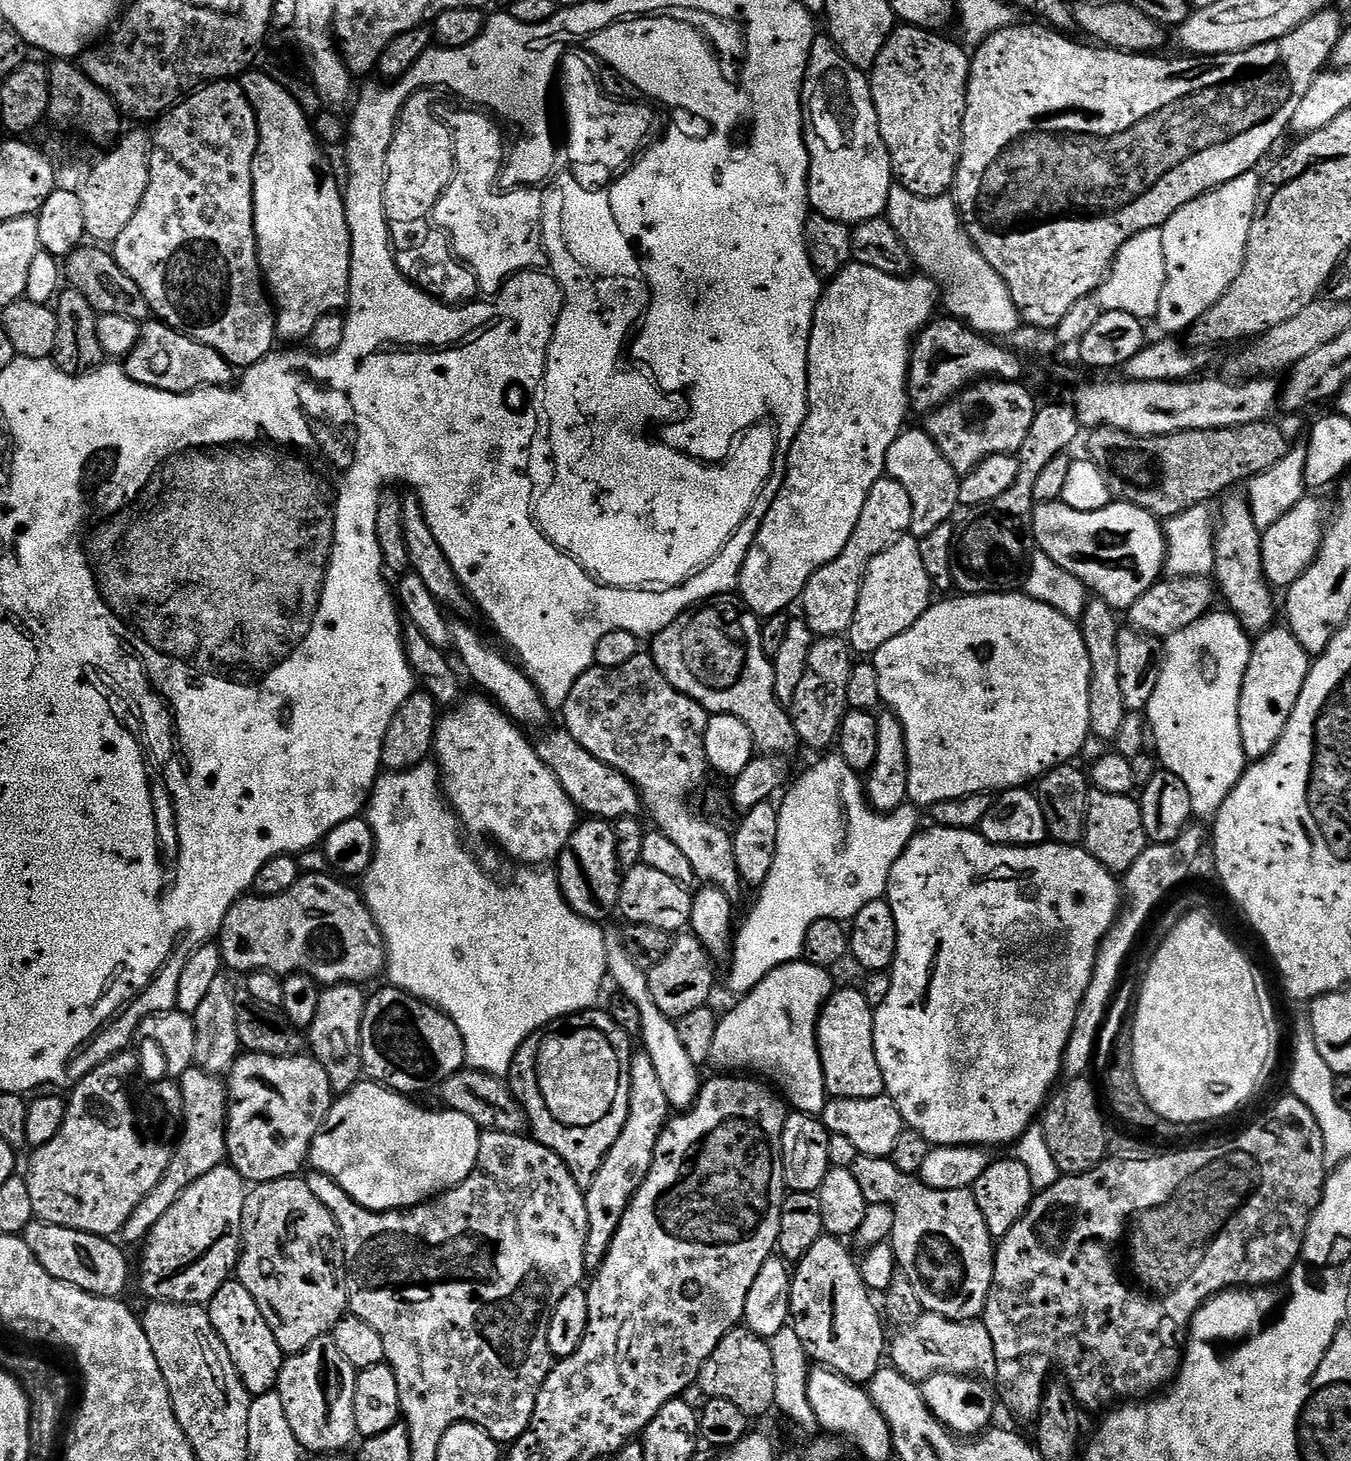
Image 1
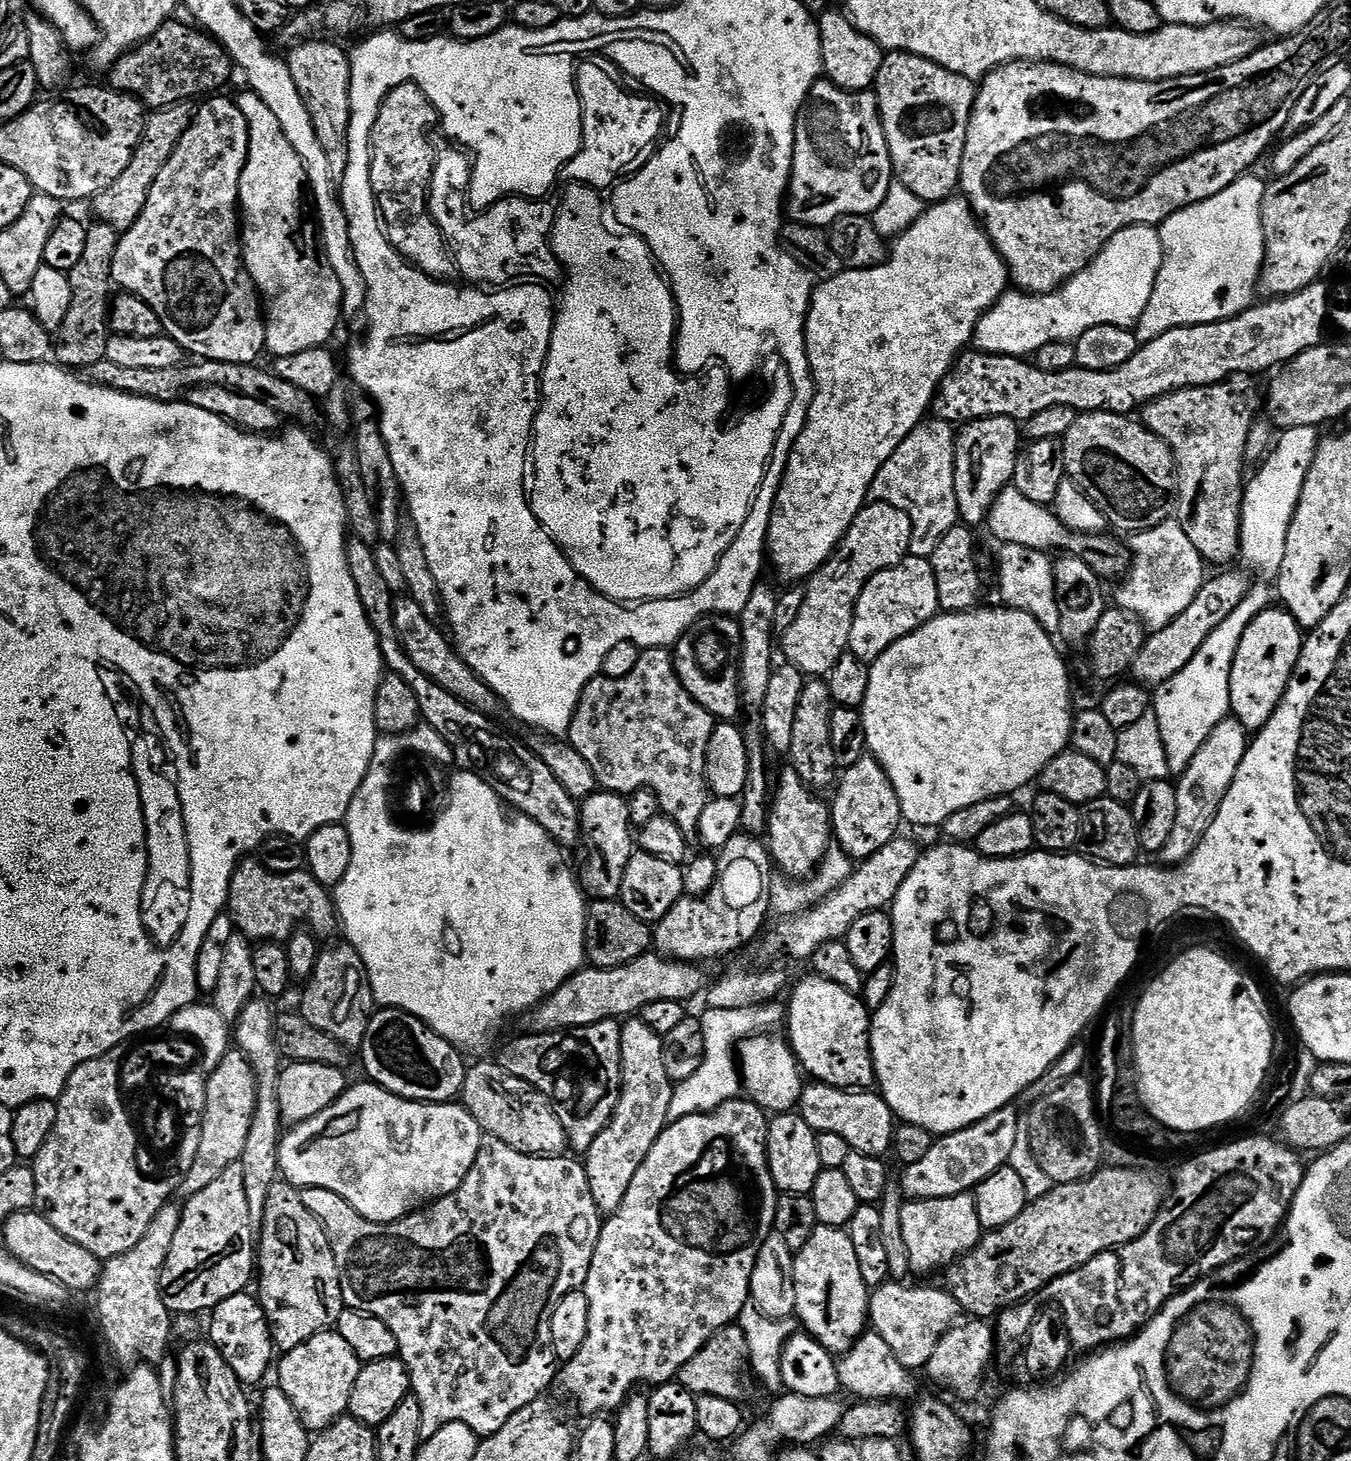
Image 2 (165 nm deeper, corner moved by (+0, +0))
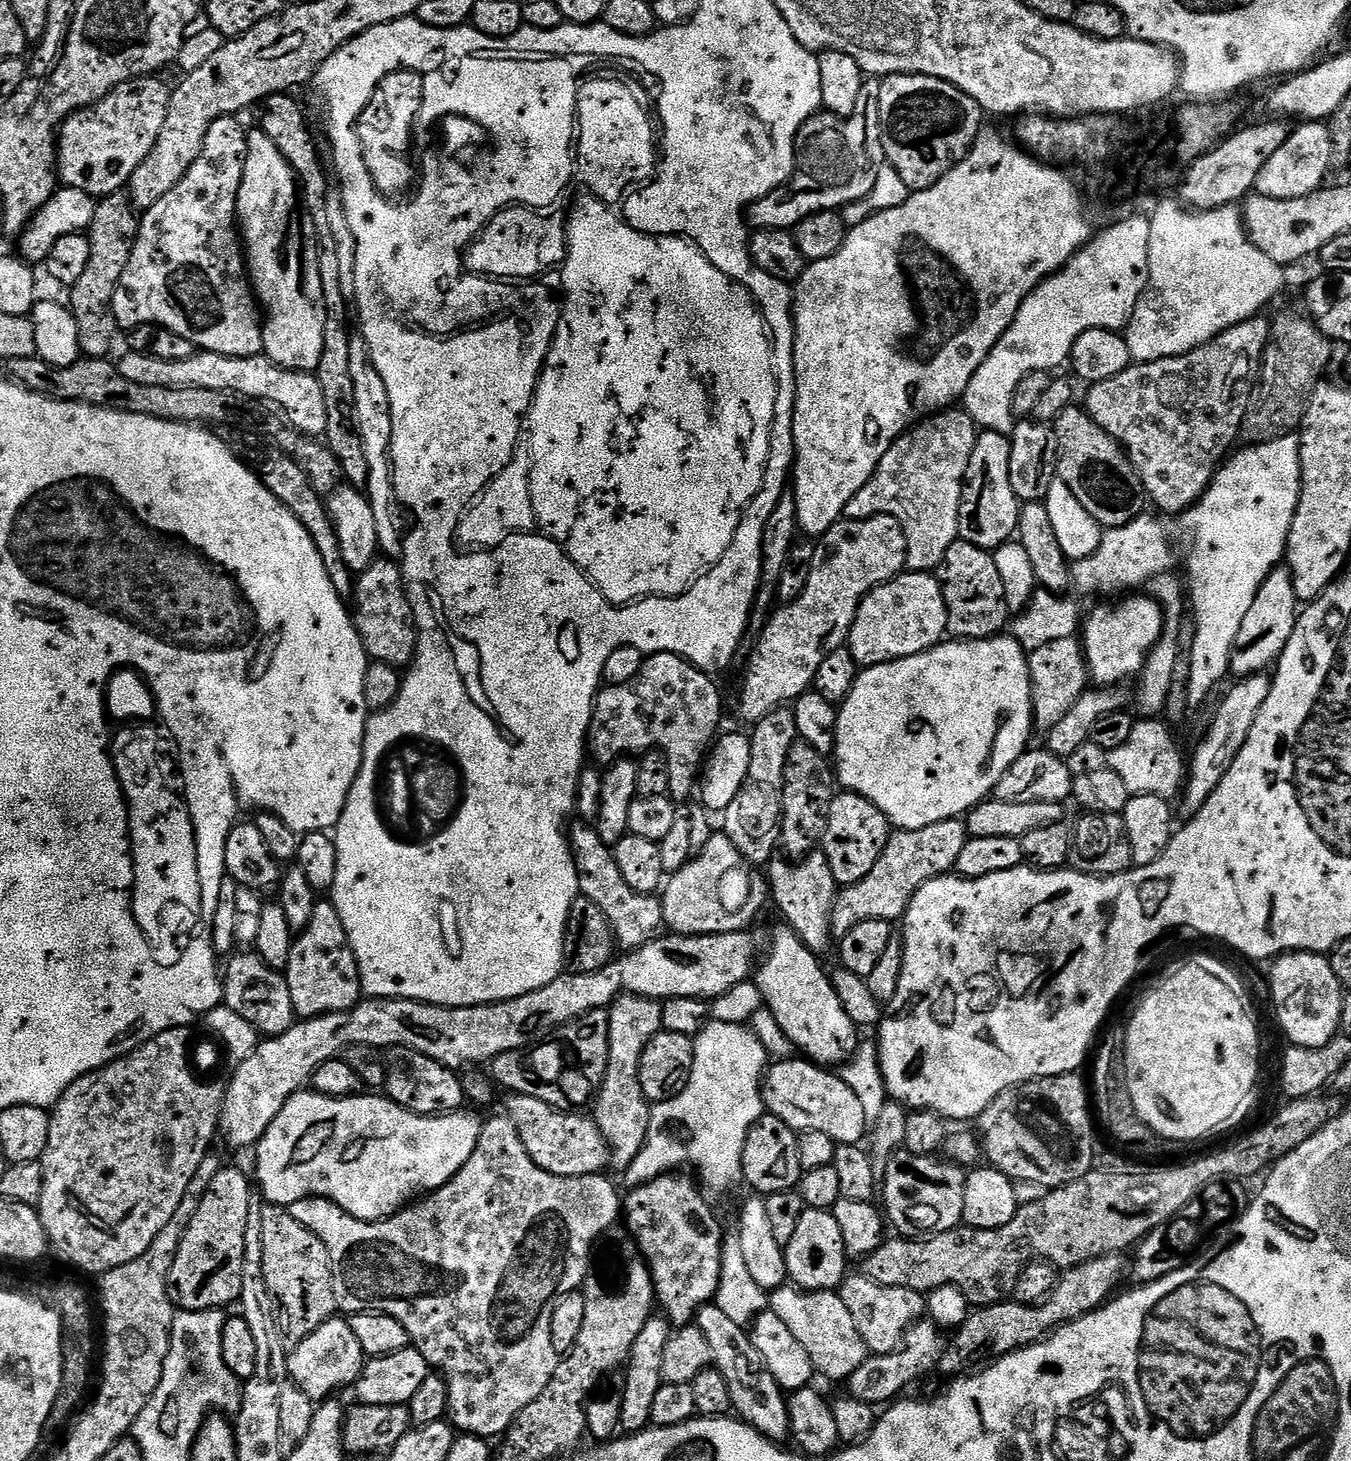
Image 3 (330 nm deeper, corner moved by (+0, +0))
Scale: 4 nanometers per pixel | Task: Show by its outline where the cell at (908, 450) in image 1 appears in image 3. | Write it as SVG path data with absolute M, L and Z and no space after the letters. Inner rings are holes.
M945 410L912 425L882 454L870 482L850 498L844 516L865 520L875 516L898 518L908 543L909 572L939 569L946 550L960 535L960 504L966 466L978 435L978 425L963 410Z

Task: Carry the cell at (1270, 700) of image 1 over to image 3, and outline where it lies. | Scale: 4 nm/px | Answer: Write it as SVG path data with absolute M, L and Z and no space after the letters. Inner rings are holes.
M1277 566L1264 579L1254 598L1254 606L1250 606L1246 618L1242 618L1242 630L1238 630L1238 638L1232 647L1231 675L1243 678L1267 673L1280 659L1286 642L1290 642L1297 615L1298 601L1292 585L1292 571L1287 566Z

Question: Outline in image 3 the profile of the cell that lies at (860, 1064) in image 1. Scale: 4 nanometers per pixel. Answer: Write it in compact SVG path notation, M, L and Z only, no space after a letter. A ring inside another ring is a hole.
M781 926L772 940L772 949L769 950L768 957L765 960L763 957L762 963L755 973L754 983L760 988L766 1008L772 1012L797 1053L803 1054L813 1064L843 1066L857 1052L862 1043L862 1036L855 1022L850 1018L850 1014L846 1014L846 1010L842 1010L842 1002L838 1002L838 994L832 985L831 975L827 971L824 973L820 960L821 957L810 951L791 928Z

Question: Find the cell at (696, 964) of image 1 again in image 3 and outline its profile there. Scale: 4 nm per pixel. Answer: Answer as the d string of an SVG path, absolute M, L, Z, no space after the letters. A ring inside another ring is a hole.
M713 834L710 842L706 842L706 850L692 857L688 863L667 877L662 889L664 906L664 923L678 936L717 936L723 932L743 932L751 929L756 915L770 900L770 889L765 873L754 871L753 865L734 846L732 837L723 834Z

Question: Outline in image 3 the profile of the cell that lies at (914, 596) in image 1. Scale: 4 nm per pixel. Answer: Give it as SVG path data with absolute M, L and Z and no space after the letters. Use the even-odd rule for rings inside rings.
M905 570L866 594L858 606L846 646L861 669L873 668L935 648L945 639L947 630L948 611L939 579L932 572Z

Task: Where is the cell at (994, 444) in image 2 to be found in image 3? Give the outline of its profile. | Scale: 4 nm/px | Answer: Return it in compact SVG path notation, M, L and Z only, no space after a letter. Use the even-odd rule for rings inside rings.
M981 431L976 438L974 454L970 454L970 466L966 466L959 539L979 548L995 550L1016 536L1022 501L1010 482L1011 446L1011 439L1001 432Z

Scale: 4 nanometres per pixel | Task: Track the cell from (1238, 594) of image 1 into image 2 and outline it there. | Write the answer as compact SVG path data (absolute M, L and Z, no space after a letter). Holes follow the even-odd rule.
M1238 374L1208 386L1175 389L1149 401L1142 408L1142 423L1145 428L1164 439L1175 456L1174 518L1181 524L1186 537L1190 538L1202 560L1209 565L1231 565L1228 563L1232 560L1232 552L1234 556L1238 548L1240 509L1244 503L1246 487L1244 451L1247 435L1254 423L1252 383L1253 377Z

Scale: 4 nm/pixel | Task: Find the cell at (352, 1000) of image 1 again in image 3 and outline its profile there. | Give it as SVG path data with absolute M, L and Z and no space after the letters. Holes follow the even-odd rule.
M318 902L314 906L314 914L303 932L292 941L290 962L284 977L290 986L290 998L294 1002L297 1017L312 1020L315 1016L325 1016L331 1012L345 1012L360 1003L360 971L358 962L354 958L354 950L346 938L346 926L342 926L342 918L338 918L338 910L330 902Z

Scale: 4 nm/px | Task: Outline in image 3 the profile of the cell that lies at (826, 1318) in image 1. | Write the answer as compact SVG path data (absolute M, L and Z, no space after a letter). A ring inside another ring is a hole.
M805 1207L802 1222L794 1230L794 1238L784 1250L791 1283L805 1292L831 1292L839 1289L849 1271L850 1257L844 1249L842 1230L838 1227L835 1211L827 1208Z

